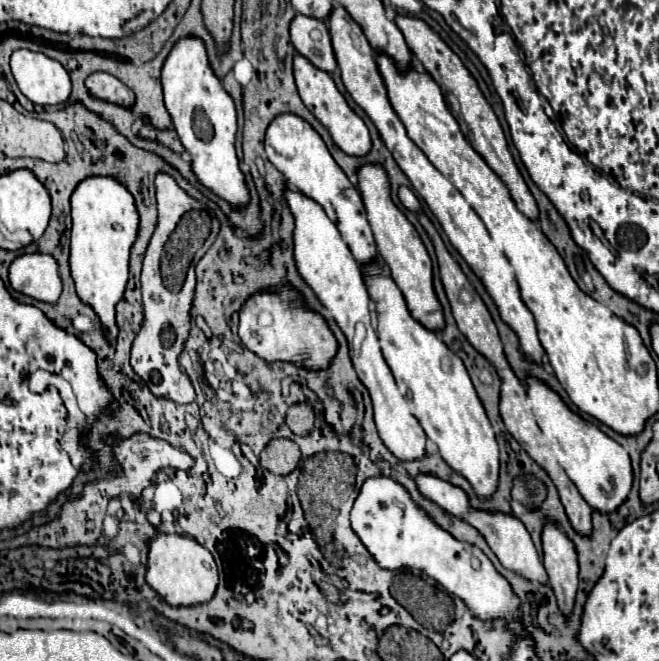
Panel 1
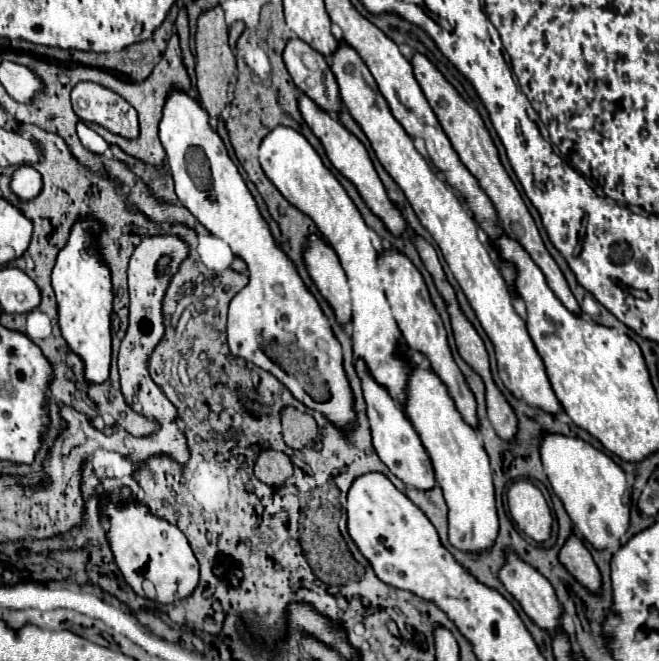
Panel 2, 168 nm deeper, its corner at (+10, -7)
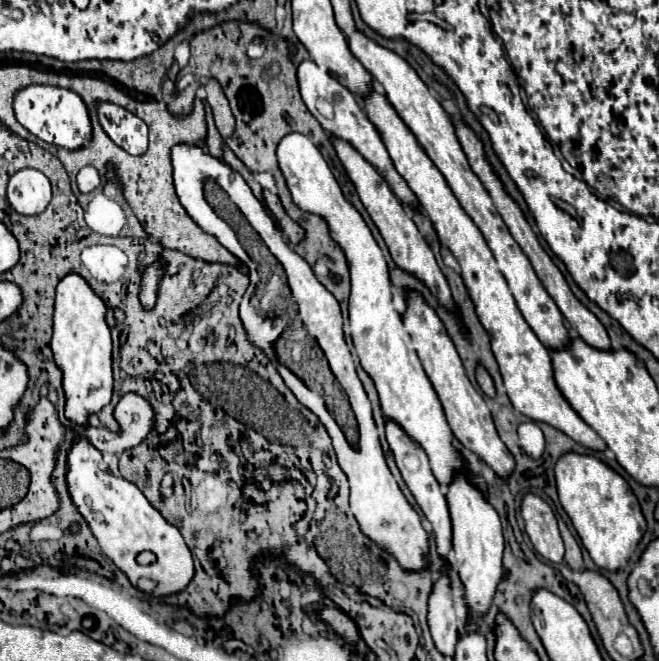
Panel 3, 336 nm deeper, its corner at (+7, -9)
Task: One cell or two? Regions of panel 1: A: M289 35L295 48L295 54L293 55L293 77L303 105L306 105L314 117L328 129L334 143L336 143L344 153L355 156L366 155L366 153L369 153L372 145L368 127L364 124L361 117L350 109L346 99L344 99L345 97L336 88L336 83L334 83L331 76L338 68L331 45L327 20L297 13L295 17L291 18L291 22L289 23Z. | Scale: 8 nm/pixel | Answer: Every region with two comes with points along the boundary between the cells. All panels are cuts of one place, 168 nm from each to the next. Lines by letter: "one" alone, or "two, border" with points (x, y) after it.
A: two, border (295, 52), (299, 52), (321, 70), (326, 70), (330, 74)

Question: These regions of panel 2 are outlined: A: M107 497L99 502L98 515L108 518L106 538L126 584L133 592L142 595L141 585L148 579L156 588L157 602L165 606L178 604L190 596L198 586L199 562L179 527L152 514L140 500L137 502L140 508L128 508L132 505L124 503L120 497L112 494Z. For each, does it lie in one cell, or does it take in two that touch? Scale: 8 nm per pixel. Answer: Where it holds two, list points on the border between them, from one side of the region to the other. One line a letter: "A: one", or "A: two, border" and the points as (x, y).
A: one

